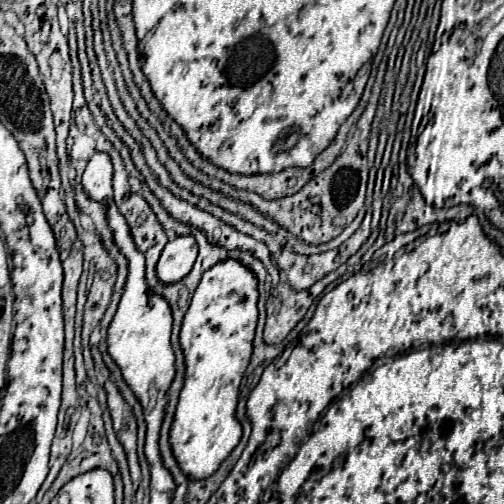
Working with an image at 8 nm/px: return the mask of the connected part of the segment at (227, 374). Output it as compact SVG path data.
M226 258L216 262L210 270L204 272L190 308L186 310L182 330L180 330L180 344L186 356L186 380L180 392L180 400L176 406L176 416L170 430L170 444L174 456L184 474L194 480L208 478L212 472L218 470L222 460L236 448L242 438L242 424L236 418L238 406L238 388L244 376L244 370L250 362L252 354L252 340L258 322L258 278L256 274L244 266L240 260Z

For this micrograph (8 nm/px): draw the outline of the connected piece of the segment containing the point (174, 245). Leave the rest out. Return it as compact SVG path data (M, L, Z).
M192 234L186 236L176 236L174 240L170 240L158 260L156 266L156 274L164 284L172 284L182 280L190 270L192 264L196 260L198 248L196 248L196 240Z

